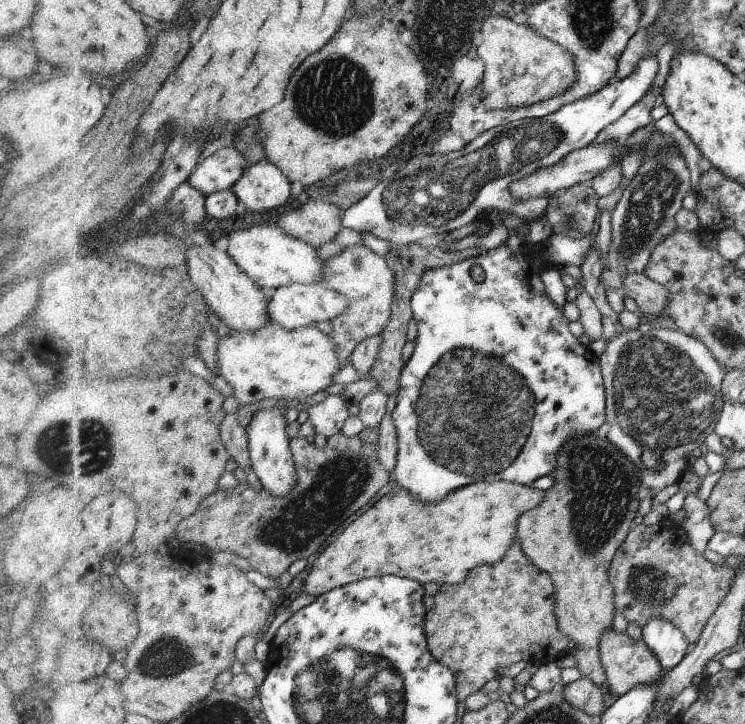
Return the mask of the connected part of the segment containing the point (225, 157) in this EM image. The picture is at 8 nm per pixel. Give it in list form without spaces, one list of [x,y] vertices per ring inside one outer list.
[[[232,147],[222,148],[198,166],[189,183],[210,197],[220,191],[234,189],[247,169],[248,160],[242,152]]]

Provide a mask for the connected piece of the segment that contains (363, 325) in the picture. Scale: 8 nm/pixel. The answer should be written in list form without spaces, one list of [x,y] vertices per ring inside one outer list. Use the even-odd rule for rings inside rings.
[[[362,243],[354,244],[346,248],[338,249],[337,254],[332,258],[324,260],[322,266],[322,281],[320,284],[326,289],[333,289],[335,292],[346,296],[348,308],[341,316],[330,320],[332,337],[336,348],[338,348],[338,360],[342,365],[350,363],[350,356],[356,350],[362,340],[380,335],[385,331],[386,324],[389,324],[392,315],[392,305],[395,292],[395,274],[386,260]]]

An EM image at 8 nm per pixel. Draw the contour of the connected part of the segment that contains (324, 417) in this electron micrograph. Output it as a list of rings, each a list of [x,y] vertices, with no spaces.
[[[330,395],[312,407],[309,411],[309,421],[317,434],[323,434],[328,439],[336,432],[341,432],[344,422],[349,418],[349,405],[343,396]]]

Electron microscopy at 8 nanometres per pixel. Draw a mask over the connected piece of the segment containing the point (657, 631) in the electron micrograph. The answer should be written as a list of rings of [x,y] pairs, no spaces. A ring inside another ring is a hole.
[[[654,616],[654,620],[642,628],[642,638],[658,658],[660,667],[668,671],[680,663],[691,647],[686,636],[662,616]]]

